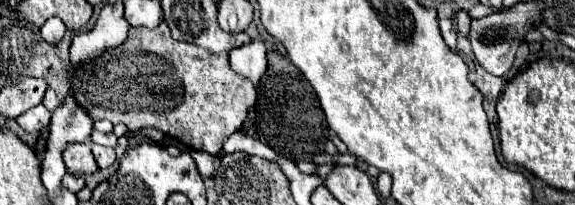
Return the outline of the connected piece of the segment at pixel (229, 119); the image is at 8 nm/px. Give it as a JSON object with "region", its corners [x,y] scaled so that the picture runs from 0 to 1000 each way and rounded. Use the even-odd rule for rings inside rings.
{"region":[[[283,102],[273,141],[256,141],[256,132],[231,132],[228,141],[228,190],[221,190],[221,210],[214,210],[214,229],[203,229],[200,249],[190,249],[186,268],[179,268],[179,288],[169,288],[169,307],[151,307],[144,317],[141,337],[134,337],[127,366],[123,366],[123,434],[130,444],[130,483],[151,532],[151,551],[162,561],[162,580],[186,580],[193,590],[197,610],[203,600],[214,600],[221,610],[224,639],[242,639],[249,620],[266,620],[266,629],[277,629],[283,639],[287,659],[297,659],[304,678],[311,678],[318,707],[325,717],[336,717],[339,737],[360,737],[367,756],[377,756],[384,727],[388,727],[388,698],[409,649],[419,629],[419,610],[426,600],[430,580],[430,532],[443,502],[447,463],[443,463],[443,424],[440,405],[430,405],[430,385],[416,376],[416,366],[405,366],[402,327],[398,327],[398,278],[395,268],[367,268],[363,249],[353,249],[350,229],[332,229],[329,210],[311,210],[297,180],[297,151],[290,132],[290,112]]]}

